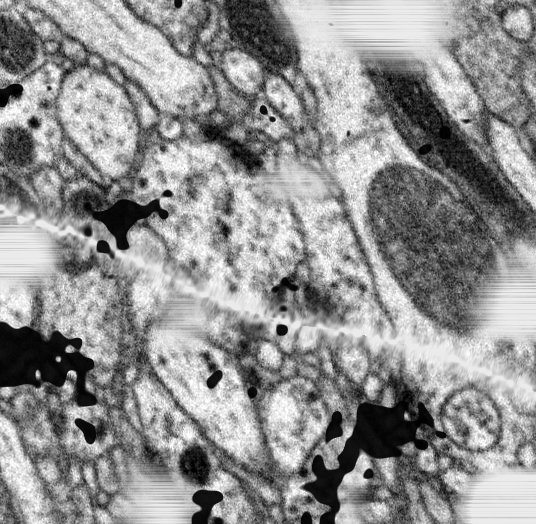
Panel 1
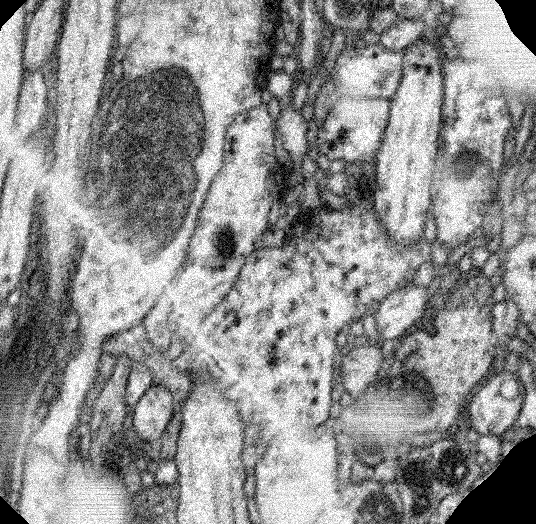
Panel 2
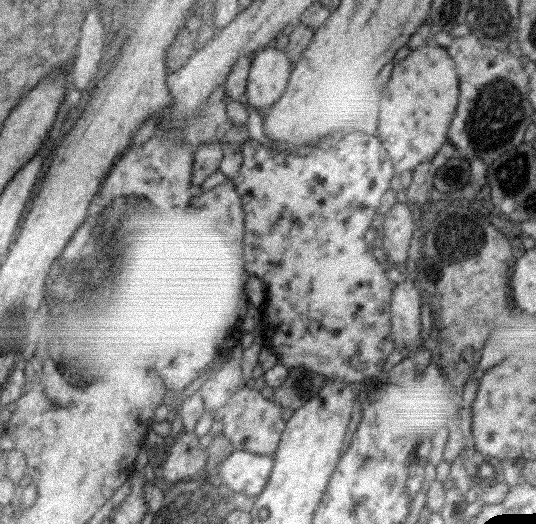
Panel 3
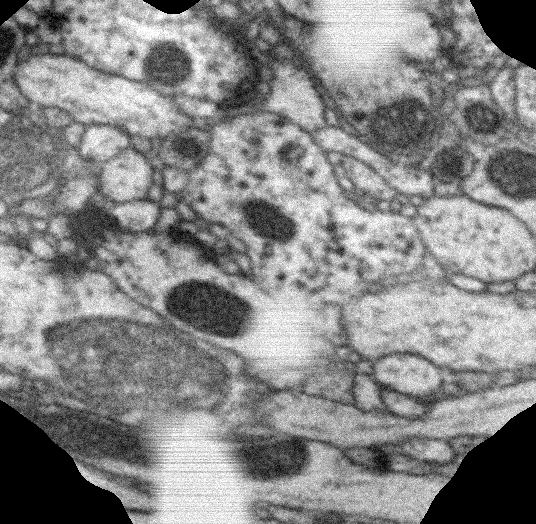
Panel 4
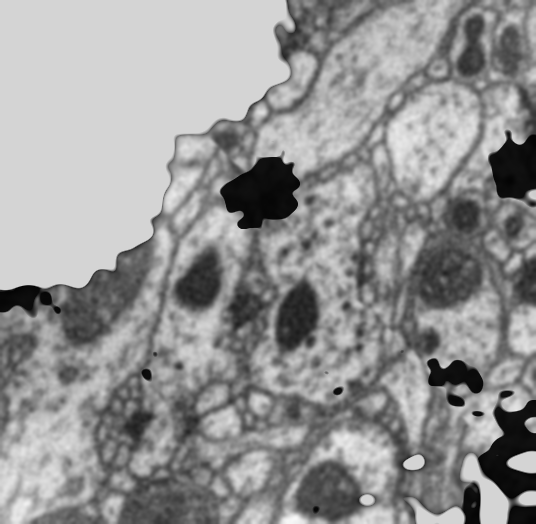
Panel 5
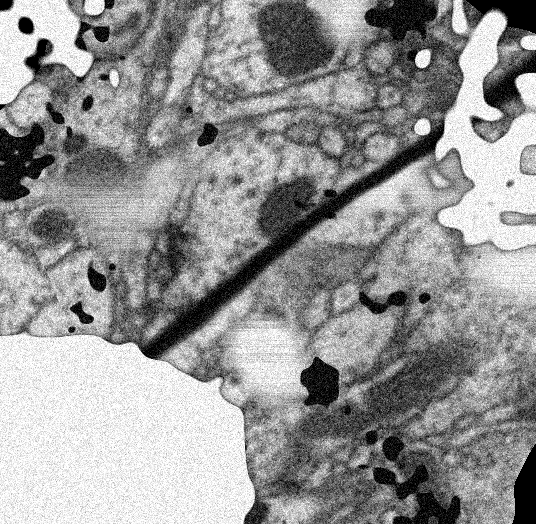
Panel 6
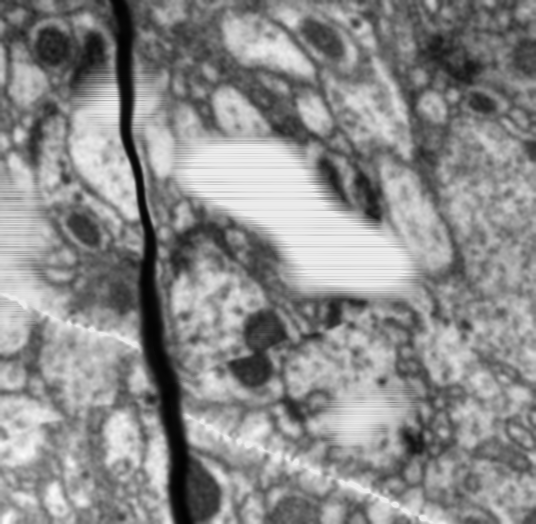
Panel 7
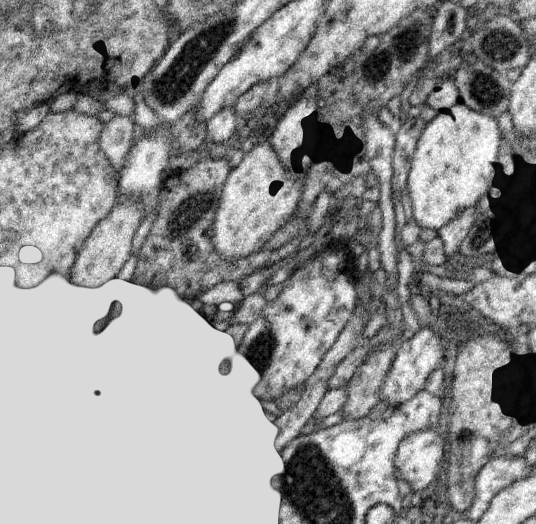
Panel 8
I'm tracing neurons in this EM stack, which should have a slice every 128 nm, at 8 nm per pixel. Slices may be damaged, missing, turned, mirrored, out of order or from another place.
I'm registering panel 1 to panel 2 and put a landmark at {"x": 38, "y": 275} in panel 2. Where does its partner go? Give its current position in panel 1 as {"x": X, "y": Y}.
{"x": 422, "y": 97}

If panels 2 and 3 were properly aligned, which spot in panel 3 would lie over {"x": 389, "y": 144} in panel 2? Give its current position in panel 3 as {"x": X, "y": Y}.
{"x": 295, "y": 430}

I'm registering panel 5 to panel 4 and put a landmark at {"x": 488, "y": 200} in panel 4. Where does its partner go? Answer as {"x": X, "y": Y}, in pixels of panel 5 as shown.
{"x": 466, "y": 154}

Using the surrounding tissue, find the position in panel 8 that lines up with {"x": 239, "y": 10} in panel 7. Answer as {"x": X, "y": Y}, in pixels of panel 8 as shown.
{"x": 290, "y": 5}

